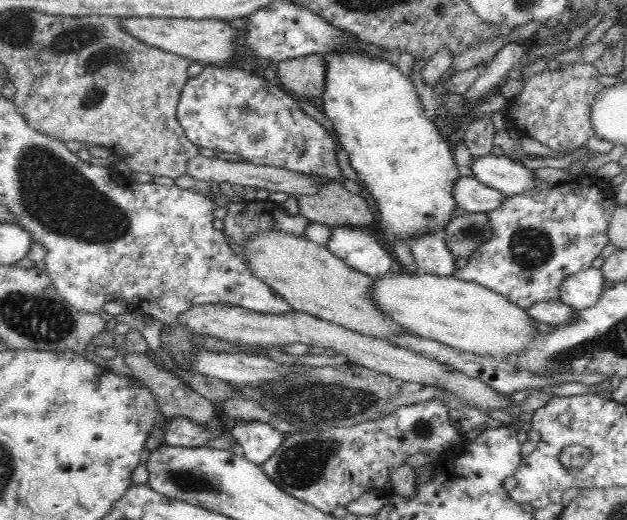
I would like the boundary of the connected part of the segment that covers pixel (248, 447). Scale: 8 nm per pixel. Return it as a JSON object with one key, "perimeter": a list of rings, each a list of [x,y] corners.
{"perimeter":[[[261,420],[237,423],[228,433],[238,442],[239,452],[260,466],[279,449],[286,435],[274,423]]]}

